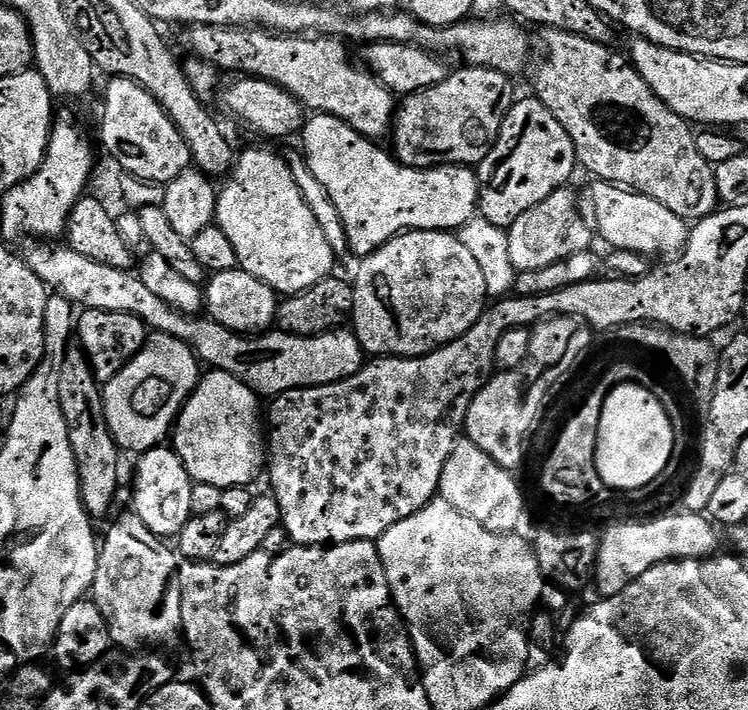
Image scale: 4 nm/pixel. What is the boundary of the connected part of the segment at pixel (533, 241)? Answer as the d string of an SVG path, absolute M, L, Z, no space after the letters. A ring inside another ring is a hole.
M565 186L554 190L550 198L538 202L518 222L514 222L507 229L508 241L510 242L510 262L514 262L517 271L533 272L542 266L550 266L562 258L570 258L570 254L587 252L593 247L594 228L591 223L580 213L582 200L576 197L572 186ZM588 223L588 224L587 224Z

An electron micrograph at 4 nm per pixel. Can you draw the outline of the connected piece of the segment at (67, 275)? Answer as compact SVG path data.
M48 242L33 244L36 245L26 252L29 266L49 289L64 295L73 305L83 306L85 309L102 308L115 312L133 312L135 316L143 318L149 329L156 331L157 328L157 333L184 341L205 365L227 366L265 397L268 395L268 398L275 398L287 388L304 388L310 384L329 384L335 380L345 380L366 363L366 353L355 331L333 330L319 332L317 336L296 336L292 332L269 330L245 338L243 335L229 332L214 319L205 318L200 314L191 316L172 308L162 298L158 298L158 294L154 294L150 286L143 284L139 275L131 271L94 262L75 252L71 246L51 248L48 245L51 243Z

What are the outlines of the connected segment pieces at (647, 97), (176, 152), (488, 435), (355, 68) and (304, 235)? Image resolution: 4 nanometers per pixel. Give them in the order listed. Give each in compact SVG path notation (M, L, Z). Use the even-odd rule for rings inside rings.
M548 26L541 32L544 33L540 36L540 48L542 51L548 52L548 60L542 61L536 68L535 95L550 110L550 114L554 114L554 118L558 118L558 122L562 122L566 134L570 134L570 138L576 147L577 161L582 165L582 168L585 168L588 172L593 172L593 177L596 180L606 180L609 184L619 184L625 188L646 194L650 198L662 202L662 206L674 210L676 214L685 218L710 216L717 211L721 199L716 185L716 170L713 165L706 162L706 158L702 158L702 154L698 154L693 125L682 119L674 110L670 110L657 98L654 90L650 90L648 83L636 73L635 68L632 67L631 59L625 53L623 56L622 53L615 52L612 46L608 44L600 44L596 40L591 40L588 36L580 35L579 32L569 32L566 28Z
M112 76L109 81L104 92L104 129L100 132L109 154L124 167L127 175L167 186L192 164L192 151L180 127L136 80Z
M505 371L493 375L470 402L468 416L464 419L467 439L474 441L494 462L506 469L516 470L524 460L524 443L530 427L520 412L520 388L524 388L524 376L507 376Z
M198 24L187 29L188 44L195 55L209 60L217 69L241 68L241 73L273 80L288 92L299 98L300 103L316 114L337 116L354 130L369 138L389 135L392 121L398 107L397 97L383 82L368 71L367 67L355 64L348 57L349 45L343 39L321 34L273 34L259 26L227 26L219 28L214 24Z
M248 148L245 152L239 153L238 159L227 177L225 188L219 189L216 198L216 219L215 223L219 224L223 231L227 233L230 238L234 250L236 251L236 258L239 267L247 269L252 272L260 280L264 280L267 284L275 288L277 293L291 294L293 292L301 292L310 286L314 286L314 282L322 282L327 276L333 275L334 269L332 268L338 263L336 251L330 246L328 236L322 232L322 226L318 224L318 218L314 218L314 210L310 210L310 206L304 201L302 190L298 190L298 182L294 182L294 174L290 174L290 166L287 159L283 155L279 156L276 152L271 152L268 148Z

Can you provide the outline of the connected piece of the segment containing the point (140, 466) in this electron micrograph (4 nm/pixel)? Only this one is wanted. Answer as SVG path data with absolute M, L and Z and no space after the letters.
M175 447L148 449L136 464L136 505L134 510L153 530L165 538L175 537L192 515L193 479Z

